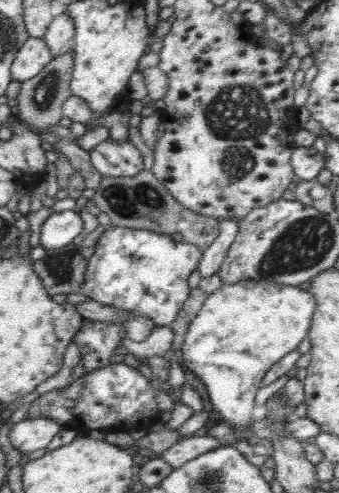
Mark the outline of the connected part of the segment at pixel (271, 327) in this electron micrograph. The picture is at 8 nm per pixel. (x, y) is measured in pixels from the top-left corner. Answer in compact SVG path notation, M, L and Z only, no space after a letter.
M242 280L233 284L223 284L213 291L203 303L197 316L189 324L185 340L180 347L179 359L185 371L199 376L207 387L216 419L229 423L236 430L236 438L229 445L236 448L254 466L261 467L273 455L272 442L259 438L250 432L253 420L251 414L255 406L255 396L262 384L262 378L289 352L297 350L299 344L308 338L316 311L315 297L311 292L289 284L277 282Z

